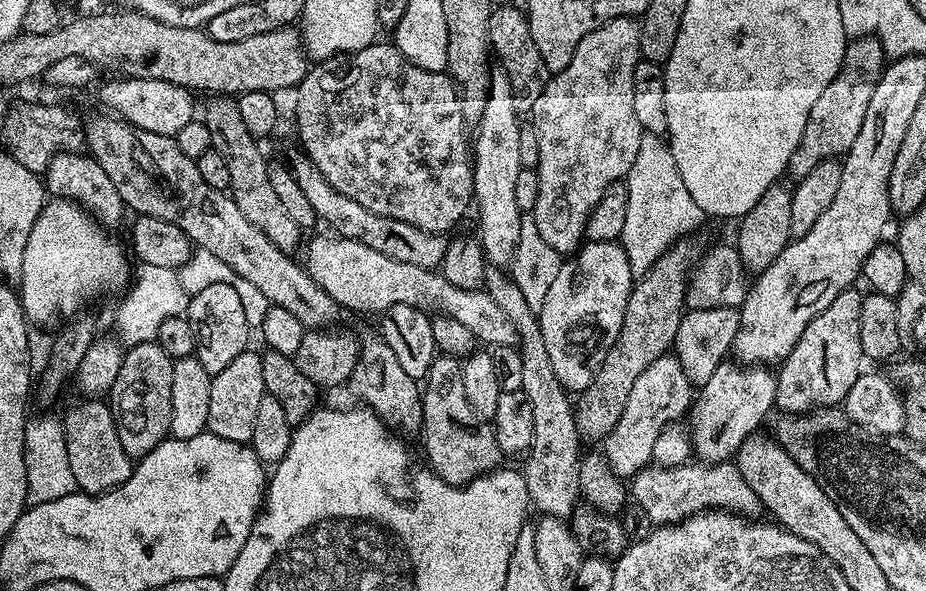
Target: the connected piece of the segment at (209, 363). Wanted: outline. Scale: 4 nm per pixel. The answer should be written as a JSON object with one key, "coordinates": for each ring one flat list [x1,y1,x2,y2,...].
{"coordinates":[[214,282,206,286,206,290,191,293,186,317,193,328,195,358,206,366,211,377,216,376,218,370,226,370,226,366,249,347,250,317,242,310,242,298,238,298,234,286,226,286,226,282]]}

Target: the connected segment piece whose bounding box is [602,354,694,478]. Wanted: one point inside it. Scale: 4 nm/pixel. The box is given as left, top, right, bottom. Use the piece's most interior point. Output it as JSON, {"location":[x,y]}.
{"location":[661,394]}

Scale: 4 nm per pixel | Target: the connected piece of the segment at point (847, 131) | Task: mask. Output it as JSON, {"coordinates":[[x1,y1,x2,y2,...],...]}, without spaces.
{"coordinates":[[875,36,853,37,849,41,838,72,811,106,801,141,790,156,787,175,792,176,793,181,799,182,823,160,835,159,848,152,862,128,874,86,880,80,885,66,885,54]]}

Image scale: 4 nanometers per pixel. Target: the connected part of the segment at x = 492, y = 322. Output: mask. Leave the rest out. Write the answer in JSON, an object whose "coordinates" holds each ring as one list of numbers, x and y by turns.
{"coordinates":[[336,234,328,235,330,236,316,236,308,245,306,245,307,243,303,245,305,248,302,267,308,273,309,278,319,288,326,290,326,294,330,294,330,298,334,298,343,309,348,311,349,308,352,312,383,314,387,308,395,304,409,304,426,313,443,314,462,322,462,326,466,326,481,345,515,345,517,343,514,322,510,322,510,318,506,318,502,306,498,306,498,302,494,302,492,295,484,288,462,290,462,286,453,286,451,282,446,282,443,272,439,270,411,265,410,262,395,261,394,258,385,256,381,251,372,250,362,242,341,239]]}

